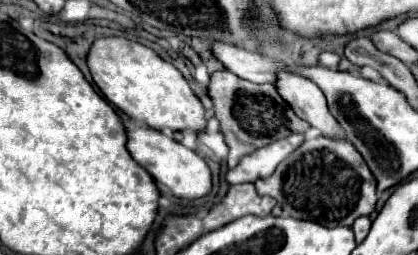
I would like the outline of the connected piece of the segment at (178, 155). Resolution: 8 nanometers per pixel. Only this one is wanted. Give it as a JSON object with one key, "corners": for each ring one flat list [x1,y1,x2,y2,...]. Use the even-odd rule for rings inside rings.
{"corners":[[143,126,131,128,127,130,127,150,137,160,137,164,141,164,155,178,155,182,167,188,173,196,183,198,183,200,195,200,209,194,211,170,205,164,205,160,197,156,193,150,169,138,167,134,153,128,143,128]]}

